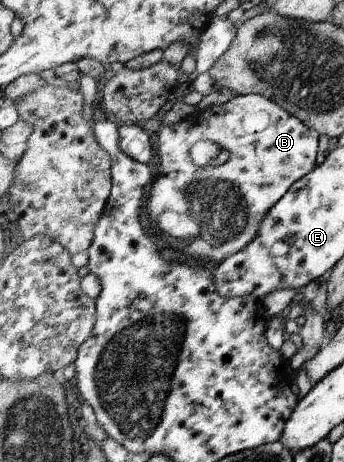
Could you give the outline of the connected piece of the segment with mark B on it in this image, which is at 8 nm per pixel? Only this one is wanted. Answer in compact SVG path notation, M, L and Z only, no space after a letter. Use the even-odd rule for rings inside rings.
M260 94L235 96L219 106L212 106L198 111L194 118L186 121L162 125L156 132L158 175L150 188L150 197L146 204L146 219L151 233L165 247L194 257L217 261L218 263L238 254L252 242L263 227L266 215L276 206L298 179L304 178L316 167L316 149L318 149L318 132L309 128L297 117L291 116L280 104ZM196 141L212 141L220 151L226 149L229 159L218 166L201 167L190 156L190 149ZM168 239L178 241L168 245Z

